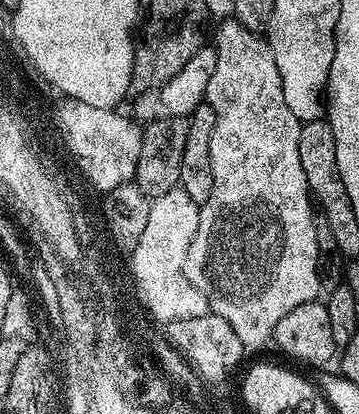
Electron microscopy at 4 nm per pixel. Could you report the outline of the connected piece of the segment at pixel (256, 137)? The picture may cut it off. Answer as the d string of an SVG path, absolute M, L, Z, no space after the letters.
M230 17L220 24L217 31L217 43L215 50L217 60L215 61L215 73L211 73L211 81L205 90L205 102L215 109L215 133L211 133L211 173L213 174L213 188L211 197L200 204L199 229L195 229L195 237L185 254L183 261L183 274L203 297L207 297L209 309L212 314L223 317L223 321L228 321L231 329L239 336L239 341L247 349L261 347L266 342L272 340L275 325L304 303L314 302L321 291L321 282L317 276L317 237L319 228L313 224L313 211L315 215L315 203L309 193L307 177L303 173L303 165L299 161L299 133L301 132L301 122L287 109L287 101L283 101L283 81L279 77L279 65L275 65L275 53L271 53L268 38L262 37L258 32L252 31L247 26L240 23L236 17Z

